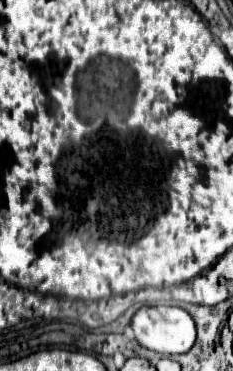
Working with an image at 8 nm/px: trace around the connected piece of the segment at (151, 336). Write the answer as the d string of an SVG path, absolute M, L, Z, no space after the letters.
M141 307L133 319L131 329L141 347L173 355L187 353L195 343L195 321L179 307Z

